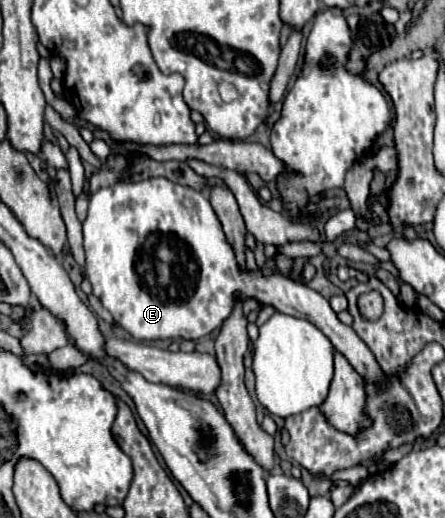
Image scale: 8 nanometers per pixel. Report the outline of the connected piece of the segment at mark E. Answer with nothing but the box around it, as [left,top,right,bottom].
[82,177,382,381]

